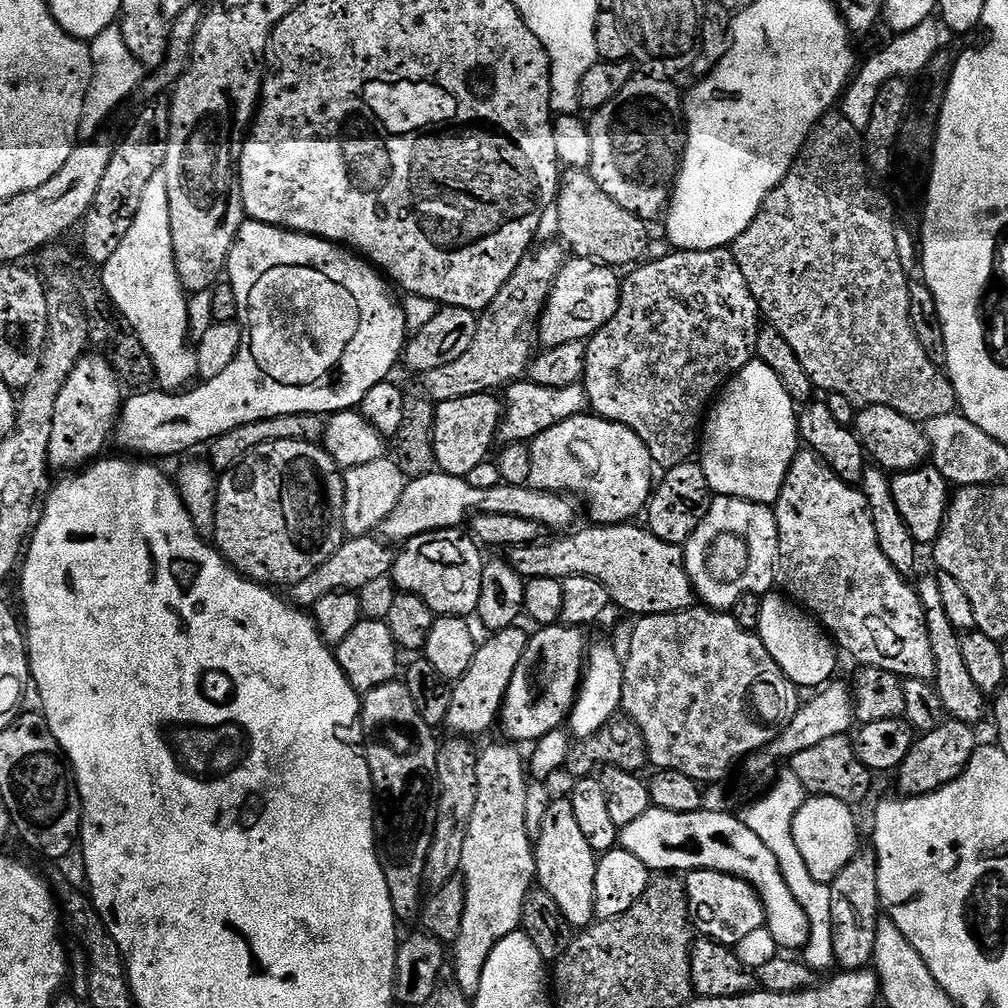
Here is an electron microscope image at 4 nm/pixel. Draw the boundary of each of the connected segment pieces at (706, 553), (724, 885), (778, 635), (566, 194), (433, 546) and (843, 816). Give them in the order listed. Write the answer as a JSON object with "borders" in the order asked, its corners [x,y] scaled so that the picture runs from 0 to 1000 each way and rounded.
{"borders":[[[[710,492],[700,514],[696,514],[678,545],[687,584],[703,604],[725,605],[732,593],[765,588],[766,578],[771,578],[774,527],[769,507],[761,500]]],[[[692,861],[681,869],[683,902],[687,908],[687,920],[695,930],[710,933],[713,937],[729,938],[747,923],[759,920],[758,897],[746,878],[723,865],[709,865]]],[[[762,589],[755,594],[756,609],[752,624],[754,636],[758,638],[760,645],[764,645],[764,653],[772,657],[779,671],[791,684],[813,684],[828,672],[825,670],[829,667],[830,640],[823,634],[822,628],[793,598],[787,597],[781,590],[770,590]]],[[[582,169],[559,172],[556,189],[552,192],[550,214],[551,210],[552,218],[556,221],[555,237],[568,255],[591,258],[594,262],[619,268],[634,263],[644,253],[644,223],[635,215],[625,212],[625,208],[617,208],[617,204],[613,204],[613,200],[609,200],[605,192],[600,192],[593,181],[589,181],[586,171]]],[[[456,524],[431,526],[412,532],[394,547],[388,573],[397,587],[419,593],[434,612],[464,613],[471,608],[478,589],[478,565],[482,559],[479,550],[477,541],[463,527]]],[[[803,789],[796,804],[788,812],[786,830],[792,835],[792,847],[800,851],[800,859],[812,876],[823,878],[831,866],[848,851],[854,840],[853,825],[849,822],[846,799],[822,790]]]]}

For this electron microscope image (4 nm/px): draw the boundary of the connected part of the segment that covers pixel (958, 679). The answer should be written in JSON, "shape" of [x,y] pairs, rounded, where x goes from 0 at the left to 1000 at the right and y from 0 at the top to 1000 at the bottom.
{"shape":[[[917,571],[908,576],[907,582],[911,593],[915,597],[919,629],[923,633],[923,641],[927,645],[927,661],[929,674],[927,676],[929,687],[935,692],[938,707],[943,713],[963,720],[970,719],[972,713],[979,711],[982,706],[981,691],[970,681],[966,681],[963,670],[958,665],[958,656],[954,654],[954,641],[952,640],[953,624],[947,623],[935,602],[935,585],[931,585],[929,571]]]}

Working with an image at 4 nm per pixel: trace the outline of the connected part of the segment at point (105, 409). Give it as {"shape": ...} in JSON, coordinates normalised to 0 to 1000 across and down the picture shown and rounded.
{"shape":[[[84,351],[73,363],[58,399],[54,399],[54,415],[50,423],[49,465],[66,469],[79,466],[100,451],[103,439],[109,437],[119,416],[119,406],[125,396],[124,386],[103,351]]]}

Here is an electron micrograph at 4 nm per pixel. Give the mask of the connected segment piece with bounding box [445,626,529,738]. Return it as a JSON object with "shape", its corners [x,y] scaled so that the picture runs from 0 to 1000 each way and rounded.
{"shape":[[[509,621],[485,630],[485,635],[473,642],[466,665],[451,676],[448,683],[441,719],[450,724],[451,729],[468,732],[470,728],[482,725],[488,717],[493,717],[496,704],[500,701],[500,689],[510,673],[510,665],[514,665],[514,657],[518,657],[524,632],[523,626],[519,627],[516,621]]]}

